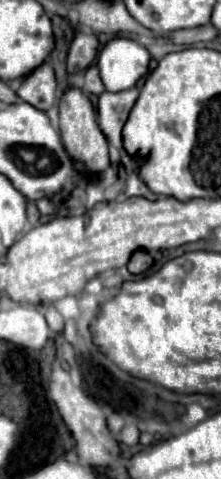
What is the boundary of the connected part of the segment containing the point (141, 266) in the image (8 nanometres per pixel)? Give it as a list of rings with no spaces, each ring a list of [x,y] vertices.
[[[139,250],[139,252],[135,252],[135,254],[131,256],[127,268],[129,268],[131,274],[143,274],[143,272],[147,272],[147,270],[151,268],[151,264],[153,264],[153,258],[151,258],[147,252]]]

